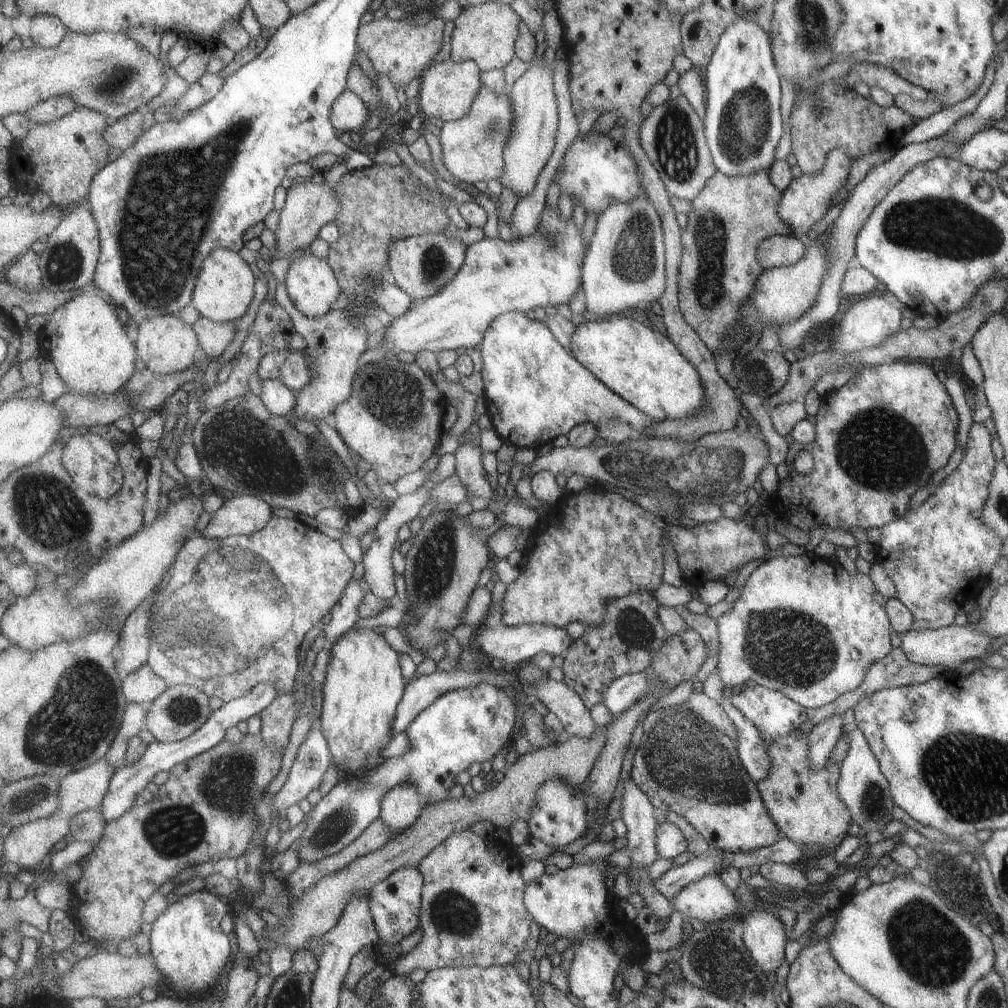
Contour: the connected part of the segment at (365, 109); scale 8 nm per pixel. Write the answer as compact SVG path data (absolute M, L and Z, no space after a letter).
M349 88L335 101L332 121L339 133L365 130L370 108L355 91Z

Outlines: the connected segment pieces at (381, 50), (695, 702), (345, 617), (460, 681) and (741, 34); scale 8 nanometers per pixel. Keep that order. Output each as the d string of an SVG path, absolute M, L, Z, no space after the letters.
M383 17L373 19L358 30L358 46L373 64L375 72L385 74L393 86L404 88L413 78L421 81L421 76L432 65L433 58L441 52L446 20L439 17L426 25L412 25L409 21Z
M692 691L683 706L700 716L703 721L710 724L714 729L726 733L730 738L738 738L736 728L725 714L723 707L714 699L709 698L703 691Z
M365 576L359 580L351 579L341 600L331 610L331 620L324 630L326 642L333 644L359 620L361 603L369 591L371 587Z
M452 670L447 671L437 671L431 673L430 675L423 675L410 682L406 686L406 692L403 695L402 702L398 706L398 714L395 715L394 720L394 734L399 734L399 732L405 732L407 727L418 717L420 712L423 712L428 706L431 706L435 700L437 700L443 693L449 692L450 690L455 690L458 688L466 689L470 686L477 686L481 683L489 683L495 685L499 688L504 688L507 694L515 700L516 694L515 690L512 690L505 680L505 676L497 676L497 674L485 673L485 672L464 672L463 670Z
M744 15L722 32L710 63L705 67L704 114L700 118L703 136L713 164L727 176L768 170L773 162L773 148L781 138L783 126L779 112L779 76L771 60L772 50L767 32L757 22L751 21L748 15Z

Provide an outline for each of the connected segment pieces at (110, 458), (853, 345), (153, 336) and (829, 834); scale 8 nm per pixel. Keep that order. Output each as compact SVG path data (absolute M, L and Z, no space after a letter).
M87 432L84 435L72 436L66 444L64 464L75 482L80 484L85 492L99 499L114 497L125 483L124 470L120 458L117 458L115 447L99 434Z
M889 291L861 298L861 300L843 316L843 320L839 322L839 328L835 334L835 342L833 342L833 351L840 353L850 353L859 349L868 349L884 342L890 334L893 334L899 328L899 320L901 320L901 310L904 308L902 302L893 296Z
M179 313L140 320L136 348L137 358L143 360L149 370L160 375L186 371L193 367L201 351L198 332Z
M797 730L779 738L759 734L769 749L771 768L766 778L757 782L757 787L779 834L796 844L824 846L828 850L825 854L833 854L852 831L850 811L838 795L840 763L833 762L830 756L820 769L811 769L807 737Z

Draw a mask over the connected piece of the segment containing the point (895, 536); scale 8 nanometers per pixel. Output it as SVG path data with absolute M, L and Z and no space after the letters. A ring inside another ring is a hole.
M973 423L968 431L965 450L954 471L946 476L936 490L912 512L908 510L902 517L884 524L879 542L873 544L873 560L880 564L894 581L896 597L910 609L913 617L911 629L915 631L951 625L953 616L967 598L977 598L983 578L990 576L991 566L999 558L1002 538L980 519L983 505L988 497L988 484L993 472L993 454L989 448L989 432L983 423ZM971 572L977 572L977 578L971 580Z

